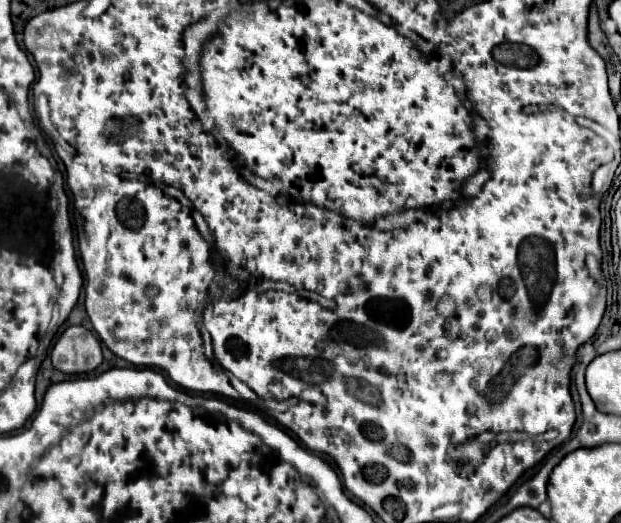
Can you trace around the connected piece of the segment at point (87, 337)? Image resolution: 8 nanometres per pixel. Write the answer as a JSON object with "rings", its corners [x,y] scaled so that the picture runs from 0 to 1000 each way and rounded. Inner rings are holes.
{"rings":[[[111,623],[85,662],[85,700],[105,715],[150,711],[166,681],[156,646],[134,623]]]}

